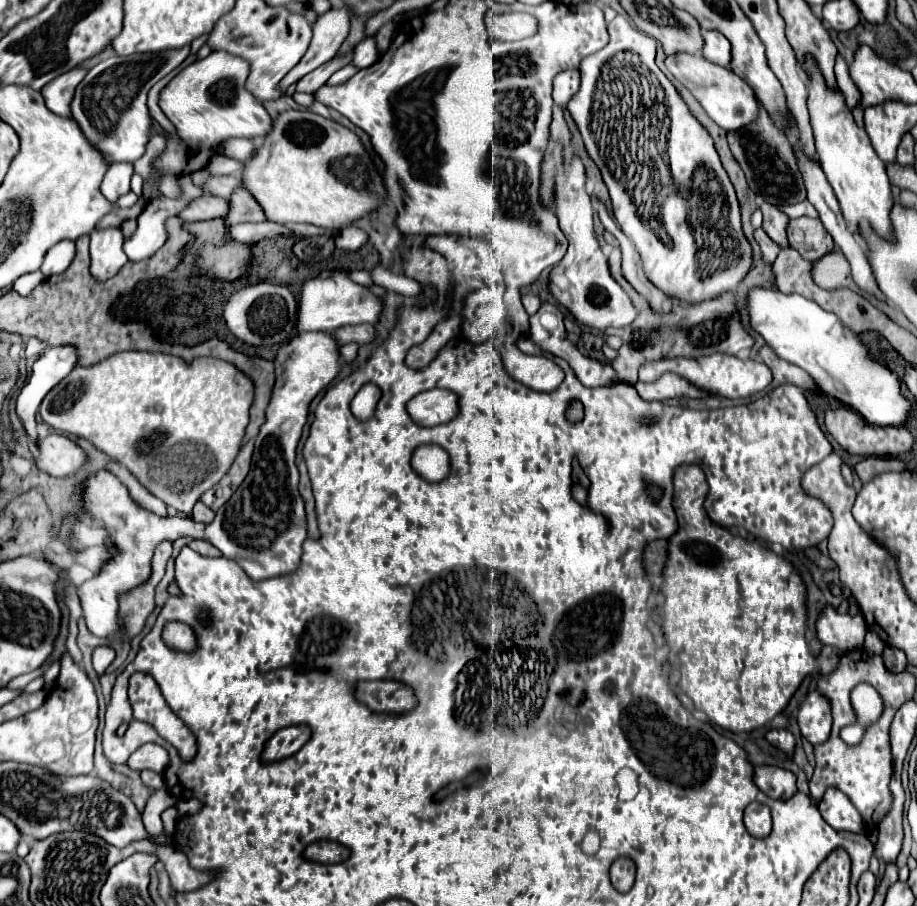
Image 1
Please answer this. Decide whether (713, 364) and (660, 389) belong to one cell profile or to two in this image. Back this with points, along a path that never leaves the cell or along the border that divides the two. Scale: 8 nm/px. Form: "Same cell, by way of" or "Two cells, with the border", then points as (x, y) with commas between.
Two cells, with the border (639, 380), (645, 382), (655, 381), (660, 375), (671, 371), (685, 377), (696, 387), (711, 393), (712, 396)

